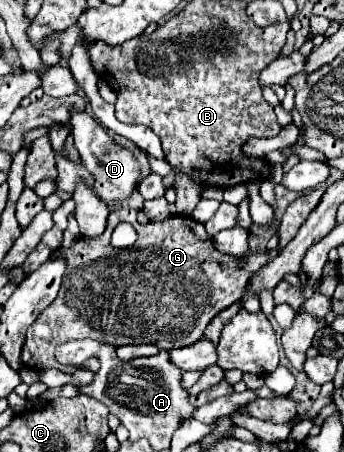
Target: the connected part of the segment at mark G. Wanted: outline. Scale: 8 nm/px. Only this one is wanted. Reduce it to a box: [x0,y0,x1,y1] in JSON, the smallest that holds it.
[22,188,324,370]

